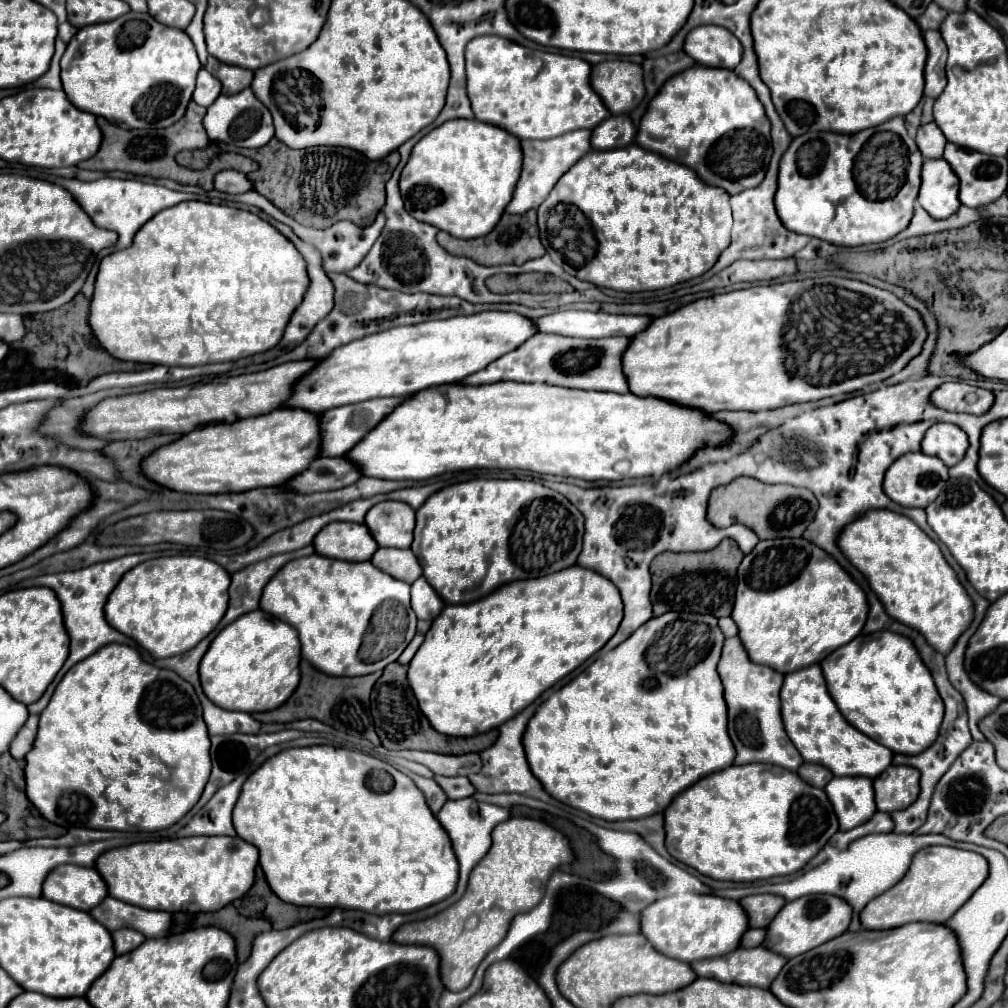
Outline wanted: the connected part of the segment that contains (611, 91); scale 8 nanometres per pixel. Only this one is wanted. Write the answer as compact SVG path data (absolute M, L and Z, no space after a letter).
M602 61L592 67L590 87L600 95L602 103L610 109L612 115L630 113L644 99L644 83L642 83L642 67L630 61Z

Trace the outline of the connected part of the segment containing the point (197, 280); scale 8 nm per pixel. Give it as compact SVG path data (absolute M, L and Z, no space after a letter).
M184 201L154 215L126 249L100 261L88 325L98 343L122 361L168 367L238 361L278 345L294 307L302 303L306 287L304 257L270 223L228 205Z

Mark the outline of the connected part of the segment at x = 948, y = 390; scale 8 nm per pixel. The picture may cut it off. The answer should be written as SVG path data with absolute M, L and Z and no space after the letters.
M944 383L936 391L932 391L928 399L934 407L940 407L944 411L972 413L972 415L986 413L994 403L992 391L978 389L968 383Z

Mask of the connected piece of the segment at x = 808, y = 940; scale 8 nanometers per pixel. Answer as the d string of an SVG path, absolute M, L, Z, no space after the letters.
M812 895L800 897L796 901L790 901L782 907L782 911L776 913L776 919L772 919L770 927L766 927L766 939L762 941L762 947L776 951L778 955L786 955L786 959L796 957L800 953L806 953L838 935L842 935L852 917L852 907L844 903L844 899L834 895L818 895L812 899Z

